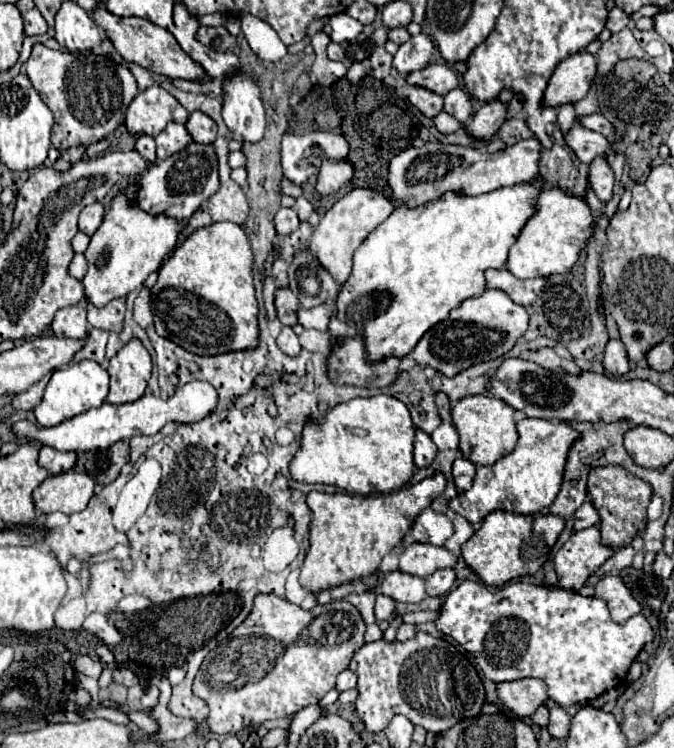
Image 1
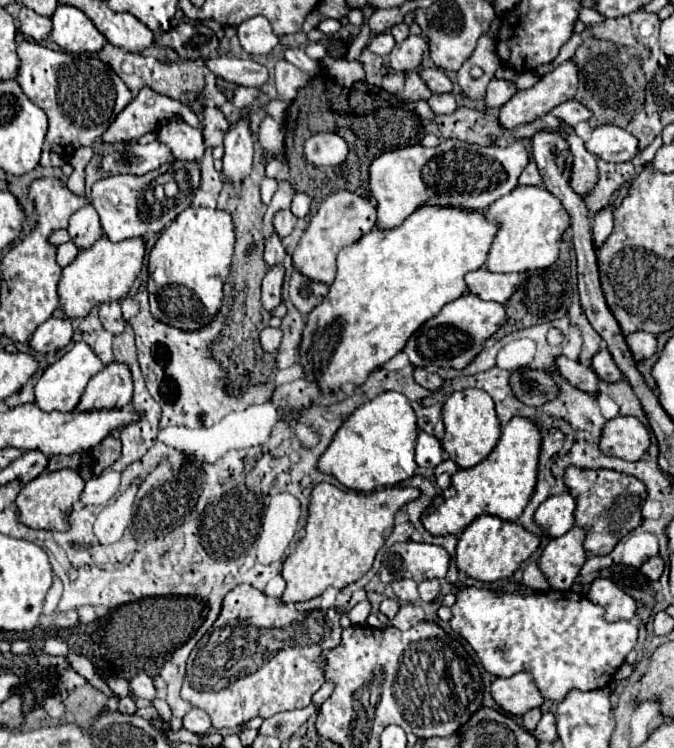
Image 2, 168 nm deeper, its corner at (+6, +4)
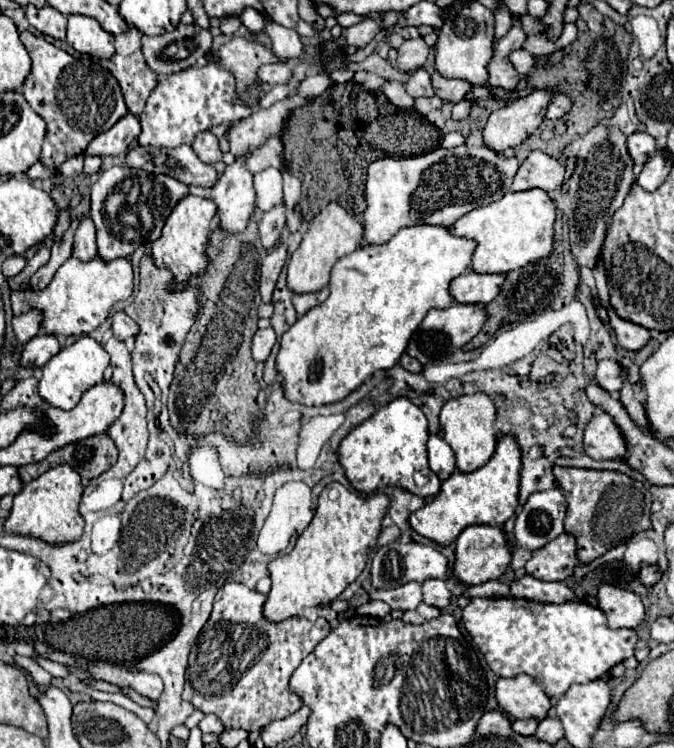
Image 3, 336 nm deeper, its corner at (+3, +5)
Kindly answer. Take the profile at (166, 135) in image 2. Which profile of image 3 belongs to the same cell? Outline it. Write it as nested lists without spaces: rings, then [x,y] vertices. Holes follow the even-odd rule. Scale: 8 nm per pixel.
[[[201,132],[201,136],[197,136],[197,140],[193,142],[193,150],[197,152],[197,156],[203,160],[203,162],[219,162],[223,152],[219,148],[219,140],[215,134],[211,132]]]

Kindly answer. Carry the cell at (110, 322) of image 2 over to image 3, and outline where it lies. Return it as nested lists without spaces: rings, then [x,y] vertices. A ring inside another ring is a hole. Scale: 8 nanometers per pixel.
[[[117,312],[115,316],[113,316],[113,326],[111,326],[111,330],[113,330],[113,336],[117,338],[117,340],[129,340],[129,338],[135,338],[137,334],[139,334],[139,326],[125,314],[125,312]]]

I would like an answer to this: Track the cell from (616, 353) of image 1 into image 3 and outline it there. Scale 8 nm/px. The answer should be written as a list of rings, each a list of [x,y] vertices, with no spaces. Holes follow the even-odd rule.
[[[601,360],[595,370],[595,382],[605,390],[605,392],[619,392],[623,386],[623,372],[621,366],[613,360]]]

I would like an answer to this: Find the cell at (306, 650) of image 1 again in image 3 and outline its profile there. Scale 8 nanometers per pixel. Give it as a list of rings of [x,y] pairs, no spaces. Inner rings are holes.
[[[227,582],[215,596],[211,618],[197,638],[197,650],[189,656],[187,682],[183,690],[183,700],[191,702],[205,714],[215,714],[227,730],[241,728],[255,732],[271,720],[281,720],[297,712],[303,704],[289,692],[289,678],[297,664],[331,632],[331,626],[325,618],[307,620],[307,618],[289,618],[283,622],[267,622],[263,616],[265,594],[259,594],[243,584]]]

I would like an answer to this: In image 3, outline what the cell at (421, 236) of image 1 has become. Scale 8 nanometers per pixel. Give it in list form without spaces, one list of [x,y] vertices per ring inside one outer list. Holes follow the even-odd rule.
[[[409,226],[399,230],[387,244],[371,246],[363,244],[349,256],[343,256],[331,270],[329,298],[303,314],[281,336],[277,354],[277,372],[281,374],[281,386],[285,398],[305,406],[323,406],[343,400],[357,390],[367,376],[377,370],[393,368],[405,352],[411,334],[431,308],[449,308],[453,298],[449,296],[449,282],[469,270],[473,254],[473,240],[453,236],[441,226]]]

